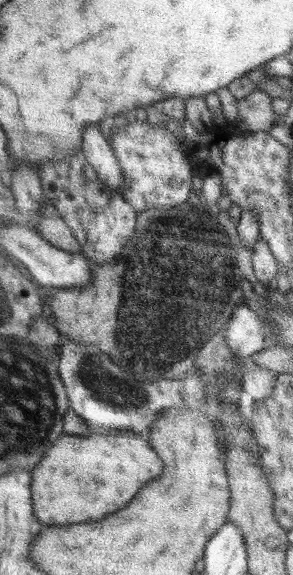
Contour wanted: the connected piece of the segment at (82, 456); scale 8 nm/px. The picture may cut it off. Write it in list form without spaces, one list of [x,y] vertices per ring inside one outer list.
[[[112,432],[109,434],[88,434],[76,436],[63,434],[52,448],[41,458],[38,466],[31,471],[31,498],[35,516],[39,523],[48,527],[52,525],[70,525],[102,519],[110,513],[122,509],[148,481],[156,479],[164,470],[154,448],[150,447],[143,435],[130,432]]]

